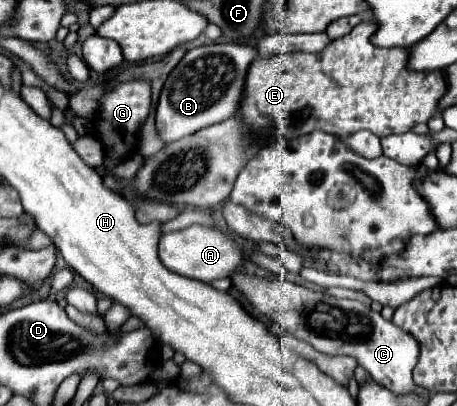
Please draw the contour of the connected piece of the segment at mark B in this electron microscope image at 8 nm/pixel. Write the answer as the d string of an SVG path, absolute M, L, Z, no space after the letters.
M213 43L191 49L169 73L163 85L155 115L159 139L167 145L233 117L241 107L247 69L255 57L255 47L235 43Z

